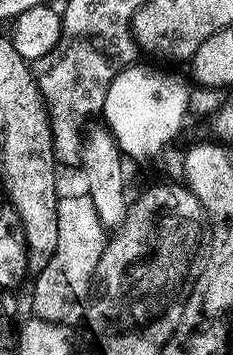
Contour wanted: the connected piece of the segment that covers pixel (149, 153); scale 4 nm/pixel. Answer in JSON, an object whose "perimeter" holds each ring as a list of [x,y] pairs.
{"perimeter":[[[142,65],[129,66],[116,76],[104,111],[105,125],[113,132],[123,155],[138,162],[160,157],[181,136],[190,110],[190,90],[184,79]]]}

